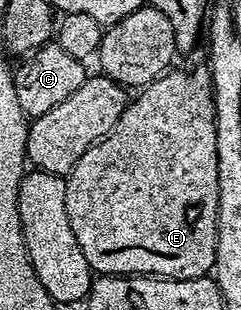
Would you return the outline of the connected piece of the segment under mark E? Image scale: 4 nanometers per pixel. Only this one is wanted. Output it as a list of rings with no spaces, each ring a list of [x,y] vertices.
[[[205,68],[198,69],[195,73],[189,73],[186,69],[176,69],[163,73],[149,85],[141,86],[137,90],[138,98],[135,101],[133,98],[127,104],[126,110],[114,124],[114,130],[101,141],[91,145],[88,151],[84,151],[84,155],[80,155],[80,159],[65,178],[68,223],[72,227],[72,235],[76,235],[76,243],[84,259],[95,274],[168,277],[175,281],[183,281],[189,277],[203,276],[211,268],[214,256],[214,223],[218,219],[214,92],[210,87],[209,72]]]

